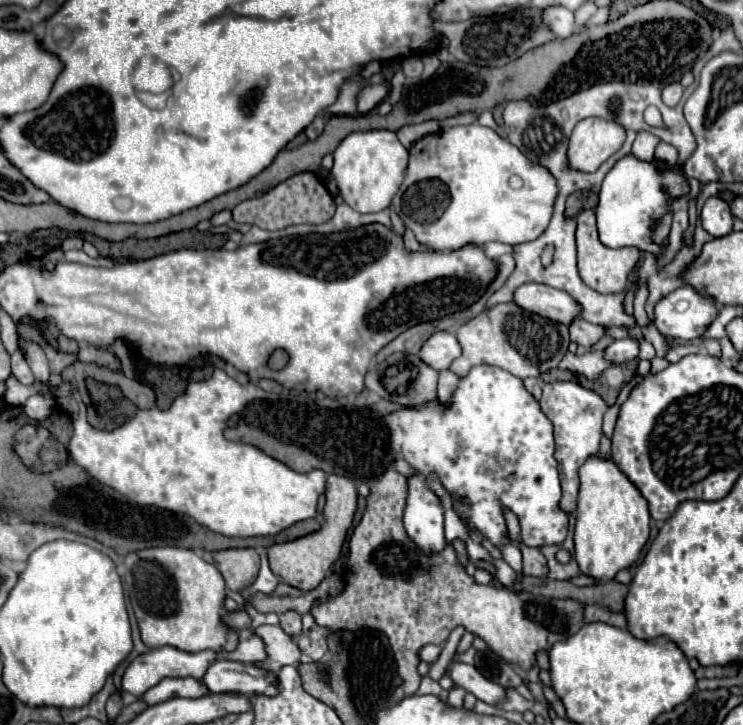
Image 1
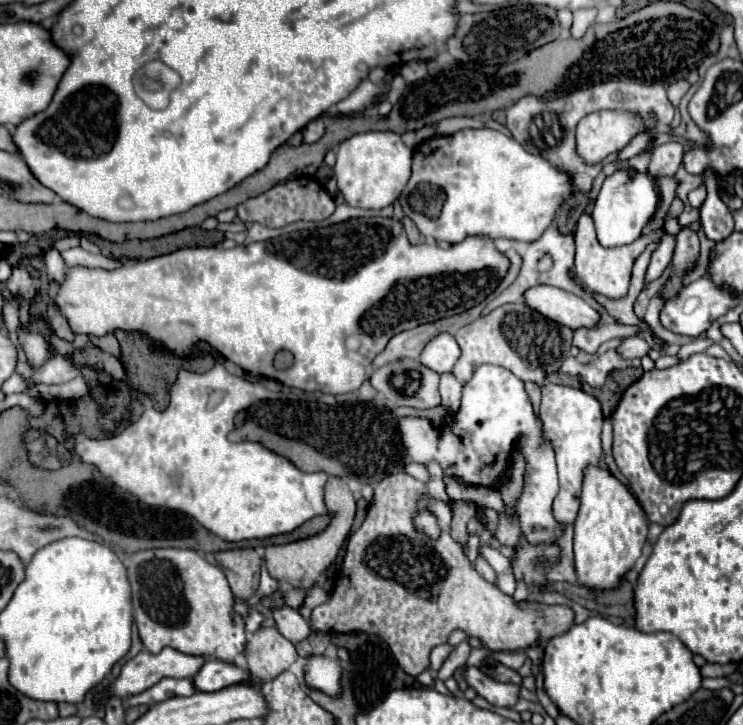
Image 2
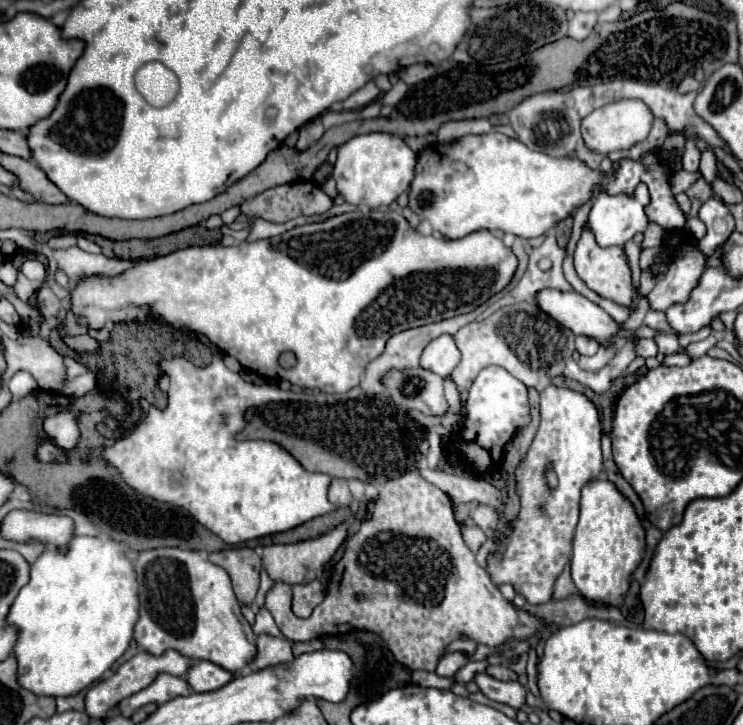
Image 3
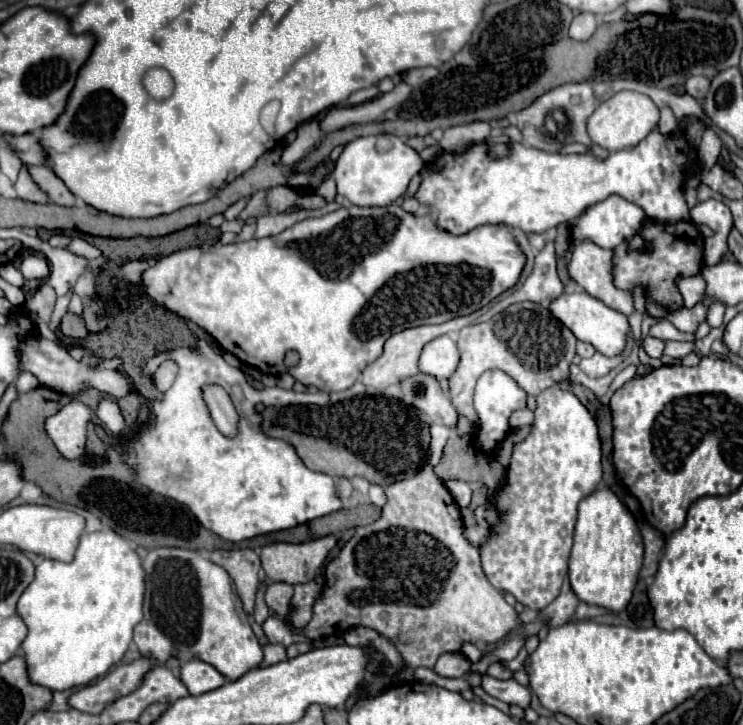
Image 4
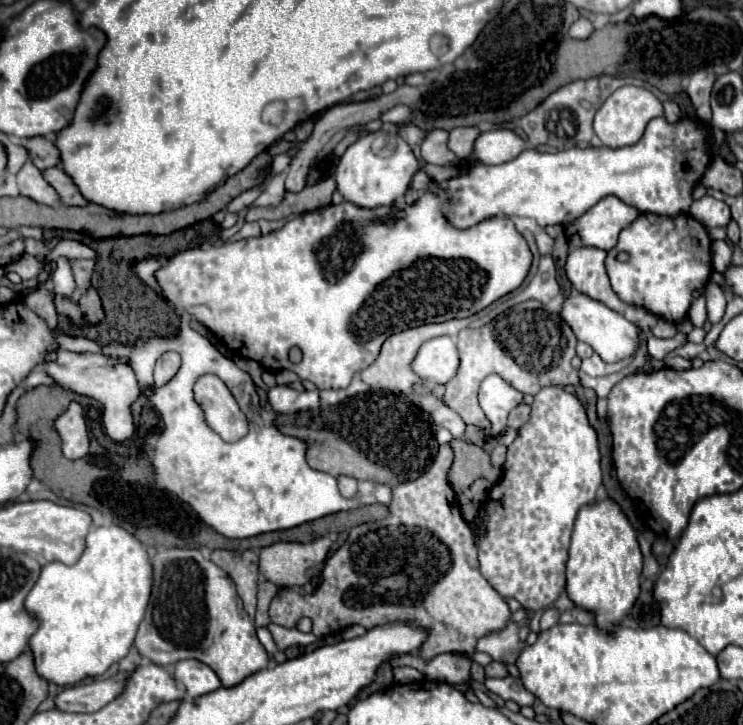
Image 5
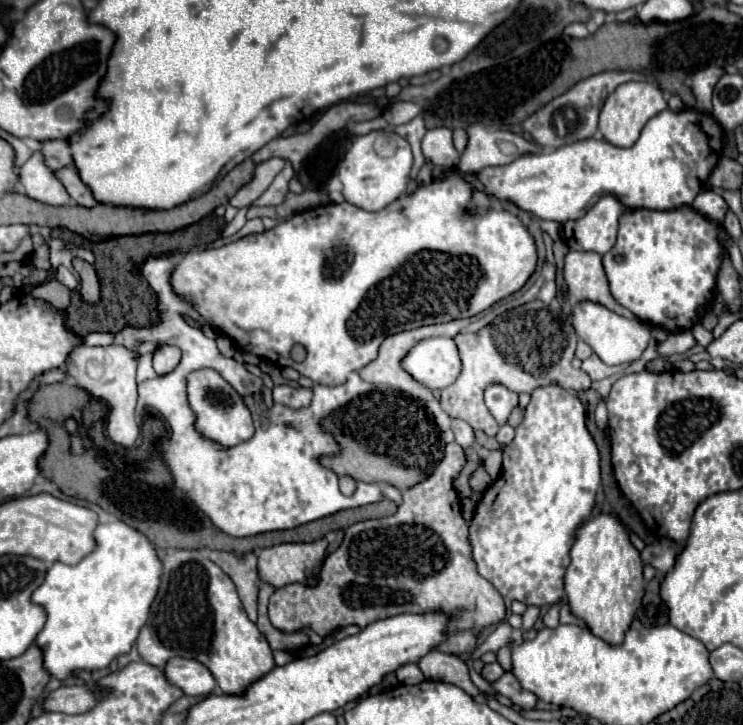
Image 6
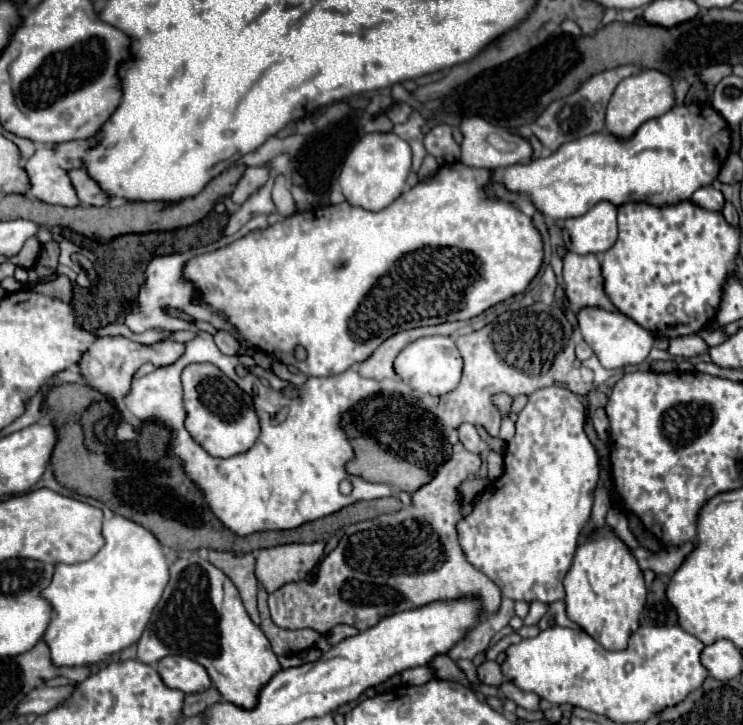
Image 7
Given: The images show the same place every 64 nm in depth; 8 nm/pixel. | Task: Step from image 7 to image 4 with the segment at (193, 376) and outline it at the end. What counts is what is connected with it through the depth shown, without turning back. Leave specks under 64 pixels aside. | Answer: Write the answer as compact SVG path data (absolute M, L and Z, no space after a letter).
M206 386L204 388L204 398L210 406L212 418L218 426L218 430L226 436L234 436L236 434L236 410L228 398L228 394L220 388L220 386Z

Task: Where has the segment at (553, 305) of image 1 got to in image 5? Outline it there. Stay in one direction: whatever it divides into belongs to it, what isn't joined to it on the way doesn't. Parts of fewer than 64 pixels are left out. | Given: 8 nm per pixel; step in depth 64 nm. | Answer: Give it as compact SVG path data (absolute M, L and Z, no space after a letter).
M580 292L568 296L562 302L560 316L574 330L576 338L580 342L590 344L594 348L594 352L604 362L618 362L618 360L630 356L636 350L636 346L638 346L638 330L636 330L636 326L630 320L626 320L618 312L612 312L606 304L600 304L598 300L592 300L590 296L584 296Z

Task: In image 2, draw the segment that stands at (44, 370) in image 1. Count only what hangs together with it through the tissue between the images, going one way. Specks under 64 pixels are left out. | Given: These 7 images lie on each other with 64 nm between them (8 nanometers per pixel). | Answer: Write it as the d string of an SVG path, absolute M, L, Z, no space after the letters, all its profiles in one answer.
M20 334L18 338L20 338L20 344L22 344L32 368L40 370L46 364L48 356L50 356L48 350L46 350L42 334Z

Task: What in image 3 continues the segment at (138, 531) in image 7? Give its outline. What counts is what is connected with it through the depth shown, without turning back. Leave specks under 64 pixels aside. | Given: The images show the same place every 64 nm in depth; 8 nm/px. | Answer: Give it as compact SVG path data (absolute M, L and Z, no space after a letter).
M74 536L68 544L68 550L66 552L60 552L58 548L46 548L38 560L34 564L30 564L30 582L20 588L14 604L10 606L10 612L6 616L6 624L8 626L14 626L18 628L18 638L16 638L16 644L12 648L14 656L16 656L16 662L18 662L18 680L20 680L20 686L22 688L28 688L28 692L36 692L38 696L76 696L78 692L86 690L90 684L98 682L102 678L102 674L106 670L112 668L112 664L126 652L130 640L132 640L132 628L138 620L138 592L136 592L136 576L134 576L134 568L132 568L132 562L126 558L126 552L124 552L124 544L120 542L114 542L110 540L108 536Z

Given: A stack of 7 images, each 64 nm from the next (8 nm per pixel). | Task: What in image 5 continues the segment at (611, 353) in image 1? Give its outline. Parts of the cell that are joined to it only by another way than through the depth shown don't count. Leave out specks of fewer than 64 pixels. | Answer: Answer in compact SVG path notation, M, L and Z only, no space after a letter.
M678 332L674 338L670 338L670 340L660 340L660 338L654 338L654 336L650 336L648 338L648 354L652 356L652 358L656 358L656 360L662 360L668 352L672 352L674 348L678 348L678 346L682 346L686 342L686 334L682 334L682 332Z

